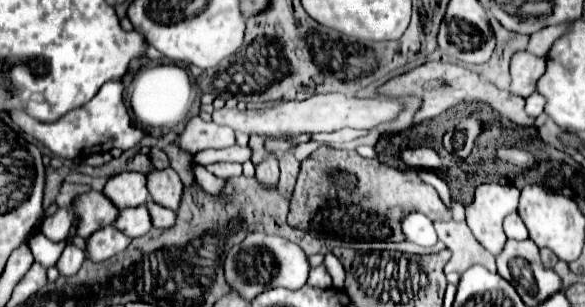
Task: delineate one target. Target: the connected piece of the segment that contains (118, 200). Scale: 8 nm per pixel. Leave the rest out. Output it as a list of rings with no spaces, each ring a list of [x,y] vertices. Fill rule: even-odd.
[[[125,171],[119,175],[109,177],[103,187],[103,195],[117,207],[139,207],[145,205],[149,199],[149,191],[145,185],[145,175],[135,171]]]

